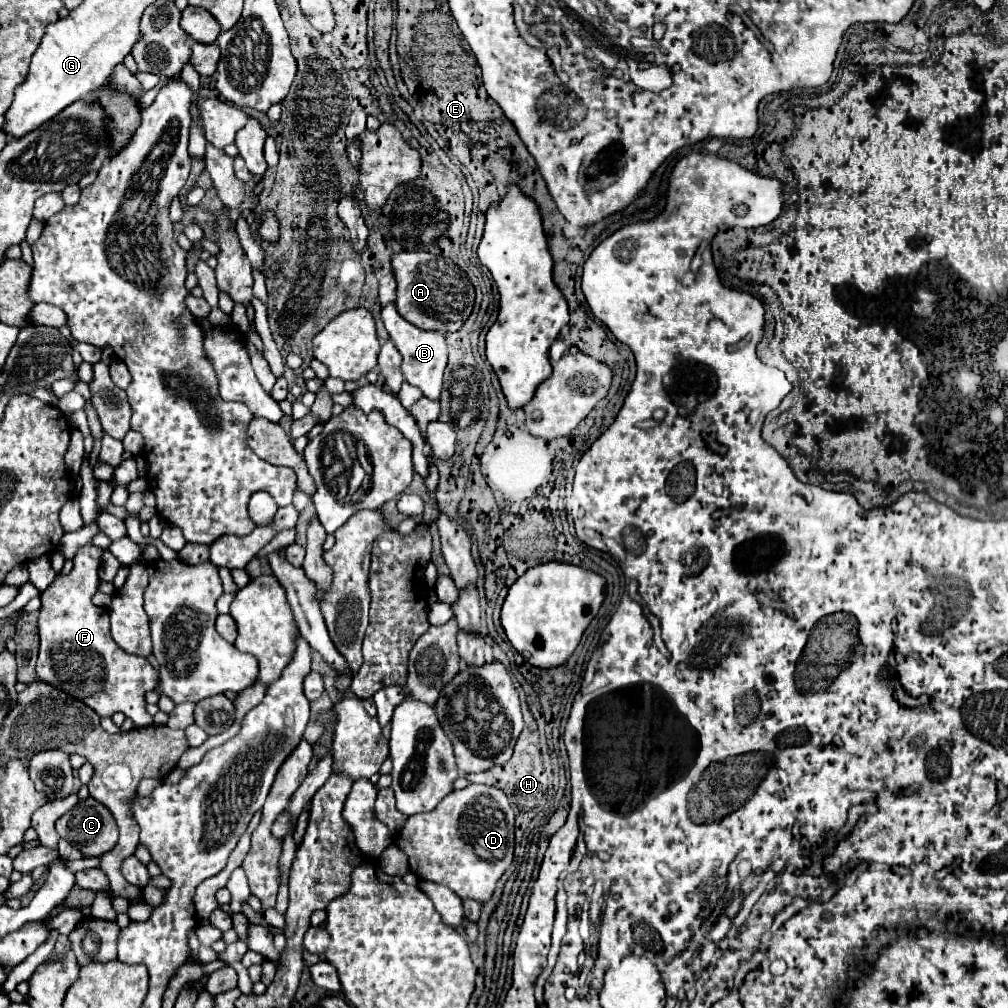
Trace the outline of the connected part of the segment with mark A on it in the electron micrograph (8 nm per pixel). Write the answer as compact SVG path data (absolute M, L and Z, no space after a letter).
M402 252L392 258L394 276L398 282L396 306L402 318L424 330L456 332L468 320L474 308L474 286L466 272L450 258L428 252Z

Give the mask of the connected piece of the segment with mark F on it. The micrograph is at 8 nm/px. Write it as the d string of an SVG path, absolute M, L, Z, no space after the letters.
M92 542L78 548L74 556L74 568L68 576L56 576L56 580L50 584L48 590L40 594L42 608L38 618L38 630L40 630L40 654L36 664L36 674L40 680L64 690L66 694L86 702L98 716L112 716L116 712L126 714L138 728L146 728L152 724L152 716L146 712L146 692L154 690L158 684L158 672L150 666L150 662L142 656L128 654L116 646L116 642L110 636L108 626L108 610L98 608L92 604L92 596L98 590L100 578L98 578L98 566L104 550L94 546Z

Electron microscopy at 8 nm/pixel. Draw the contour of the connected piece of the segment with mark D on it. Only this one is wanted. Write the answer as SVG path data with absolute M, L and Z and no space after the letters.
M470 784L464 790L454 790L452 794L448 794L436 806L436 810L410 816L396 838L396 846L408 856L410 872L420 880L448 886L462 900L472 898L484 904L494 894L496 882L510 868L514 858L514 810L502 790L484 784Z

